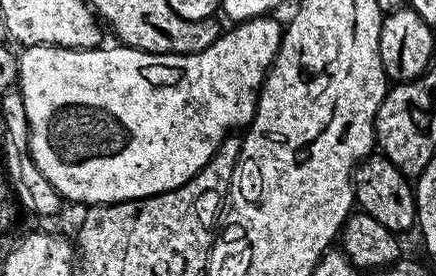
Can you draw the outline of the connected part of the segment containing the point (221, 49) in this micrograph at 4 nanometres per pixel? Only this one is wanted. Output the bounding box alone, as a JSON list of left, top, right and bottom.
[16,16,283,207]

